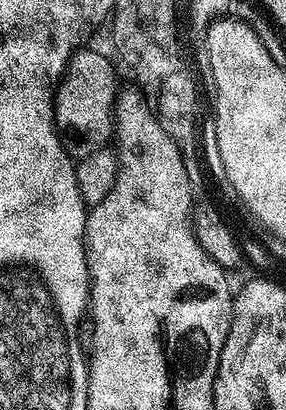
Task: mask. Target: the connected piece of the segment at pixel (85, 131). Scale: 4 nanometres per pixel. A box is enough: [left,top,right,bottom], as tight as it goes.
[54,49,116,145]

